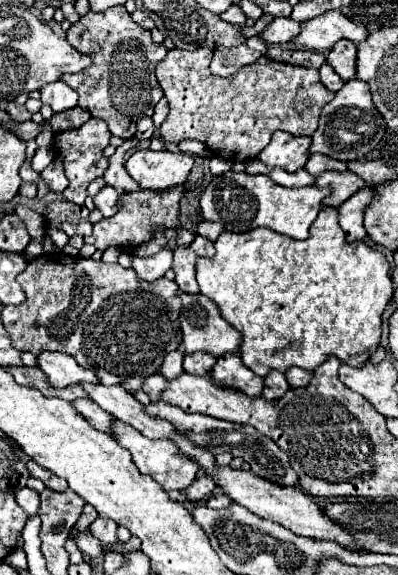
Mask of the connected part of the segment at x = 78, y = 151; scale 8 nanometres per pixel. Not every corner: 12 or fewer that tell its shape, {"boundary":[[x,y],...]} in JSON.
{"boundary":[[94,117],[54,137],[70,185],[64,199],[84,205],[102,177],[110,131]]}

